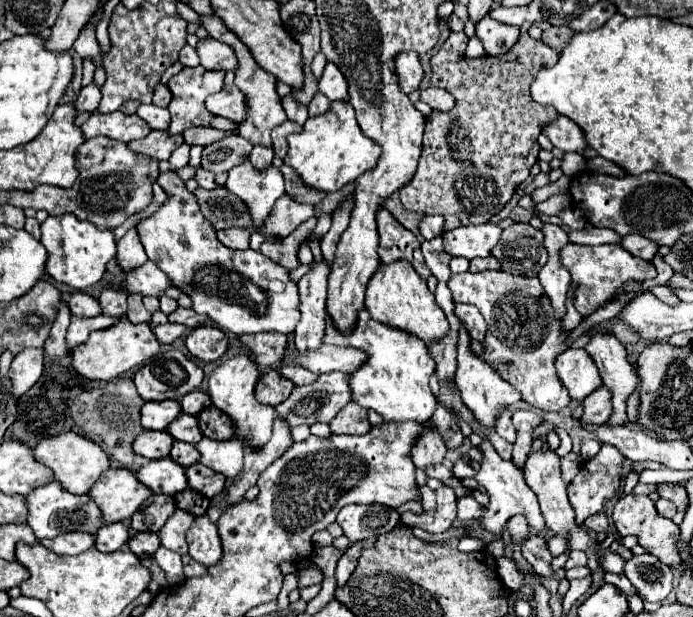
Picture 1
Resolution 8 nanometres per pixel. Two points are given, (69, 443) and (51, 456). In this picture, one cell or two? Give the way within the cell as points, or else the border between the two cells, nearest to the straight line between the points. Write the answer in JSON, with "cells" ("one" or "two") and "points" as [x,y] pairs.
{"cells":"one","points":[[59,447]]}

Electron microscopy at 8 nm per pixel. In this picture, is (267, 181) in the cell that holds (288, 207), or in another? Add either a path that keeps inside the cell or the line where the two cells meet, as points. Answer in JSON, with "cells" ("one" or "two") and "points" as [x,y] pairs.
{"cells":"two","points":[[282,239],[277,236],[267,235],[265,229],[268,228],[268,219],[272,216],[278,198],[281,198],[285,193]]}

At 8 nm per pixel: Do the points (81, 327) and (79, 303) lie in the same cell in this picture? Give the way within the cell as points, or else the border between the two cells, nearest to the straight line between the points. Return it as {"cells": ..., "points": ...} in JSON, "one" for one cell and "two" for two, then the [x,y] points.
{"cells":"two","points":[[73,317],[93,318],[94,316],[99,316],[100,314],[102,314]]}

